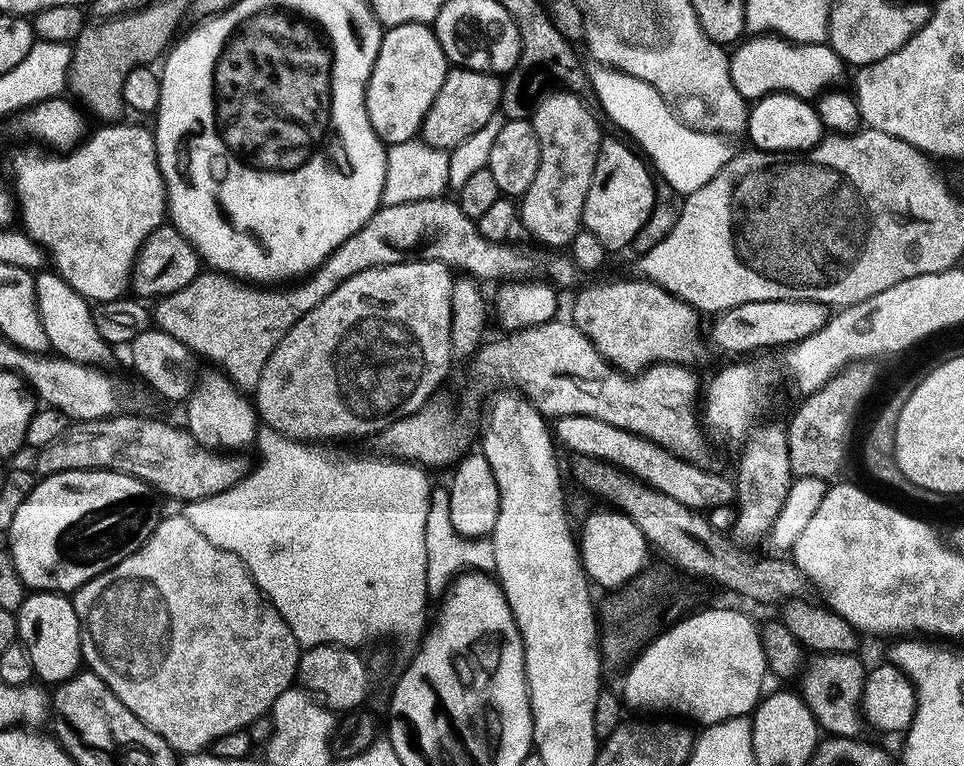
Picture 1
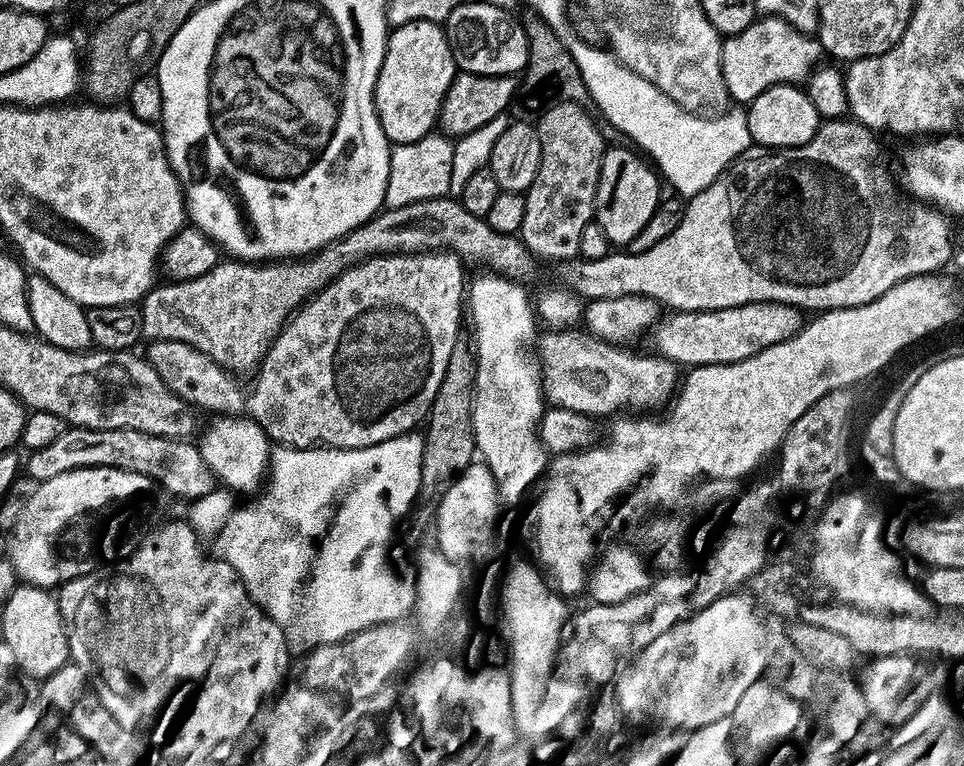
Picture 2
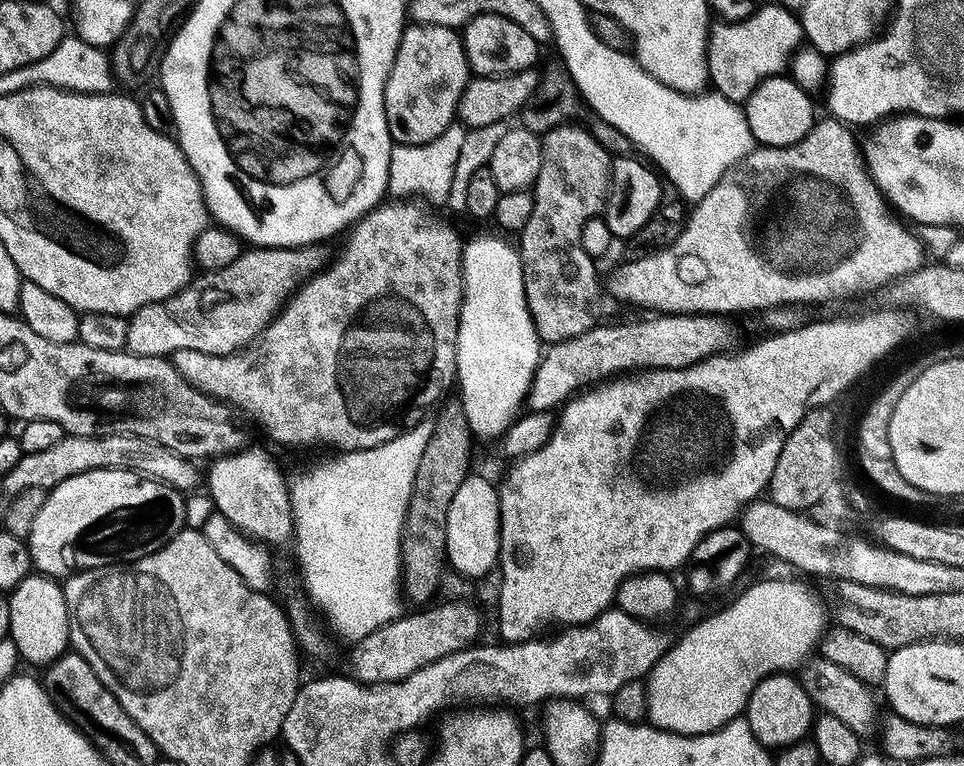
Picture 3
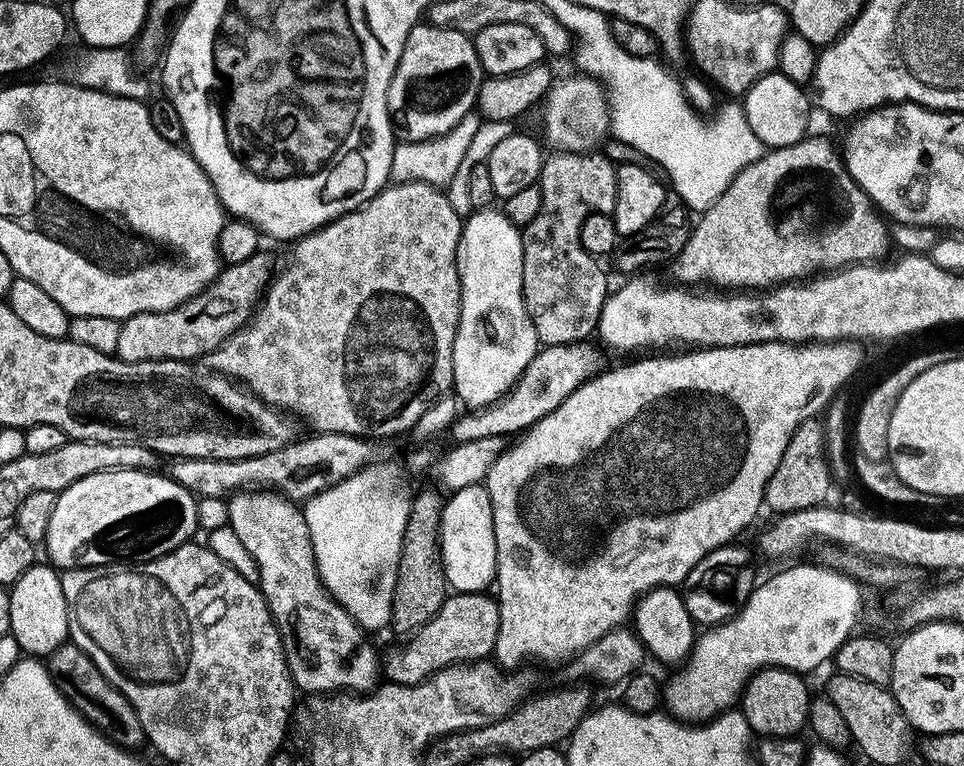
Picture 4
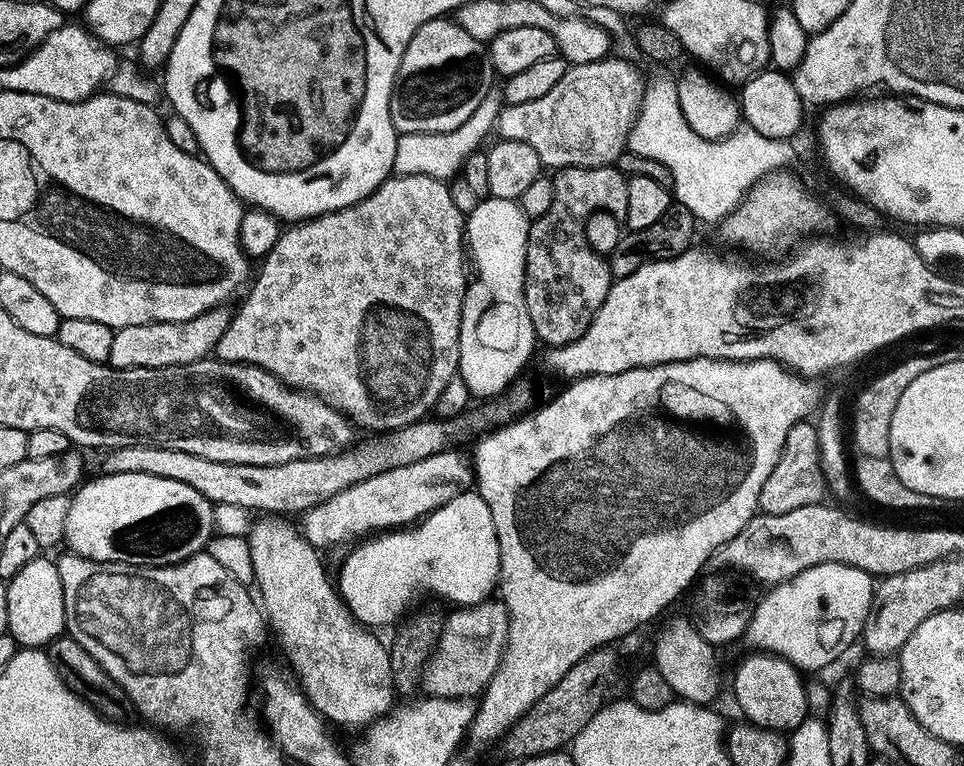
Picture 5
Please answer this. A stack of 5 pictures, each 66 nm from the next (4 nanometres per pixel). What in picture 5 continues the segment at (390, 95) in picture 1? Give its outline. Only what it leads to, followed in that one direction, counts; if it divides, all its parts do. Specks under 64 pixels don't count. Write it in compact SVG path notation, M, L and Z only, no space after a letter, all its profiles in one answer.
M441 18L426 22L410 38L406 50L402 54L402 62L398 66L396 81L392 87L390 102L390 118L397 133L418 134L419 132L445 132L454 130L482 106L488 92L493 91L492 80L497 79L496 71L488 57L485 41L466 34L455 19Z

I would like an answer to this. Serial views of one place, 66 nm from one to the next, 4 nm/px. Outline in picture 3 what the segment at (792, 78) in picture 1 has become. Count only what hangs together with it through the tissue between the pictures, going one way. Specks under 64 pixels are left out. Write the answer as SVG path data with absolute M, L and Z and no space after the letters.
M780 2L761 3L760 9L745 20L713 23L708 29L708 79L711 87L727 100L747 101L748 95L761 82L781 75L791 65L792 55L804 43L804 28L799 15Z

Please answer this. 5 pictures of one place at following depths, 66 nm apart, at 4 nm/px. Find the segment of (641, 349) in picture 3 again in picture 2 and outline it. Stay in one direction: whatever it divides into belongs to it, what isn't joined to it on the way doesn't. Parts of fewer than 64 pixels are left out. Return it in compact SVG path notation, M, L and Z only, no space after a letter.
M743 304L709 312L677 312L668 314L655 325L651 333L657 353L677 366L728 364L742 362L778 342L798 335L806 323L805 313L793 304Z

